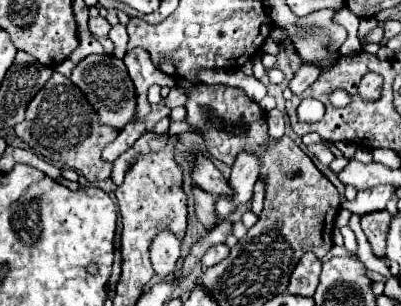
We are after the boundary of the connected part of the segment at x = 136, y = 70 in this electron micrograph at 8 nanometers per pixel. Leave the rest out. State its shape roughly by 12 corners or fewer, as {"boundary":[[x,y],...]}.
{"boundary":[[130,49],[124,63],[138,91],[138,117],[148,115],[152,83],[174,87],[144,49]]}

